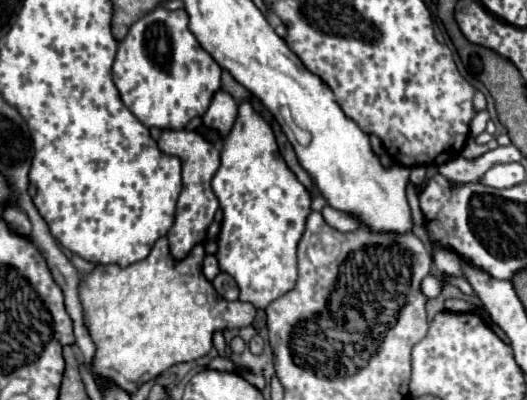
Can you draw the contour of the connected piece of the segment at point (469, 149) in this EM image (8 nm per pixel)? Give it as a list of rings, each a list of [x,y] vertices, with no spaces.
[[[470,137],[463,148],[461,155],[467,159],[477,158],[489,150],[498,147],[498,143],[495,138],[493,138],[488,144],[479,145],[475,142],[474,138]]]

